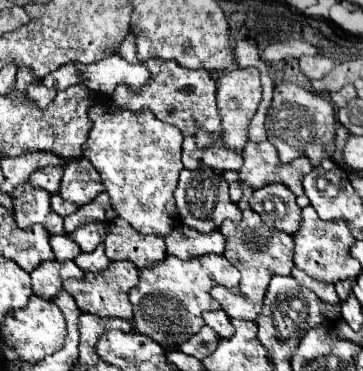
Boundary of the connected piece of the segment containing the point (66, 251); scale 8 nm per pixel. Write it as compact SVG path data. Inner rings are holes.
M63 234L63 236L55 236L55 238L51 238L49 242L51 242L51 248L53 248L53 252L55 252L57 262L75 260L75 258L81 254L79 246L75 246L75 242L71 242L65 234Z

